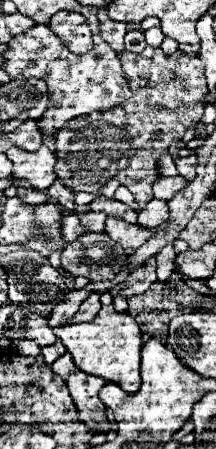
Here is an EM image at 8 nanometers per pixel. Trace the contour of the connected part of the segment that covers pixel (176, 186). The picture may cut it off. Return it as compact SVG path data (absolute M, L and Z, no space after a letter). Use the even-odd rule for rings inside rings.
M161 176L161 178L153 184L153 192L155 192L155 198L169 202L169 200L171 200L179 190L183 190L185 186L187 186L187 182L177 182L177 176L173 176L173 178Z

